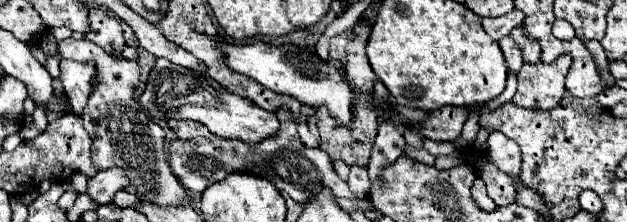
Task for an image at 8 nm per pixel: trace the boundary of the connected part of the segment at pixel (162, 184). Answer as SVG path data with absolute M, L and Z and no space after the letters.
M65 38L57 44L57 48L65 59L93 60L99 68L99 86L89 96L89 102L81 114L83 126L89 138L93 140L91 152L95 166L99 170L107 170L113 166L123 168L125 174L131 178L131 186L137 190L137 194L145 196L147 200L153 200L155 204L161 206L191 204L191 198L185 194L183 186L173 176L171 166L167 162L165 130L145 116L141 104L135 98L135 90L139 86L139 74L141 74L139 64L129 60L117 60L97 44L91 44L89 40L83 38L81 40Z

